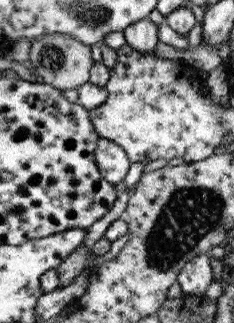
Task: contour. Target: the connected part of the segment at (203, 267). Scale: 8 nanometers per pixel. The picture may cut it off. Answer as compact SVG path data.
M205 254L193 257L183 265L176 279L183 294L205 294L213 281L211 261Z

